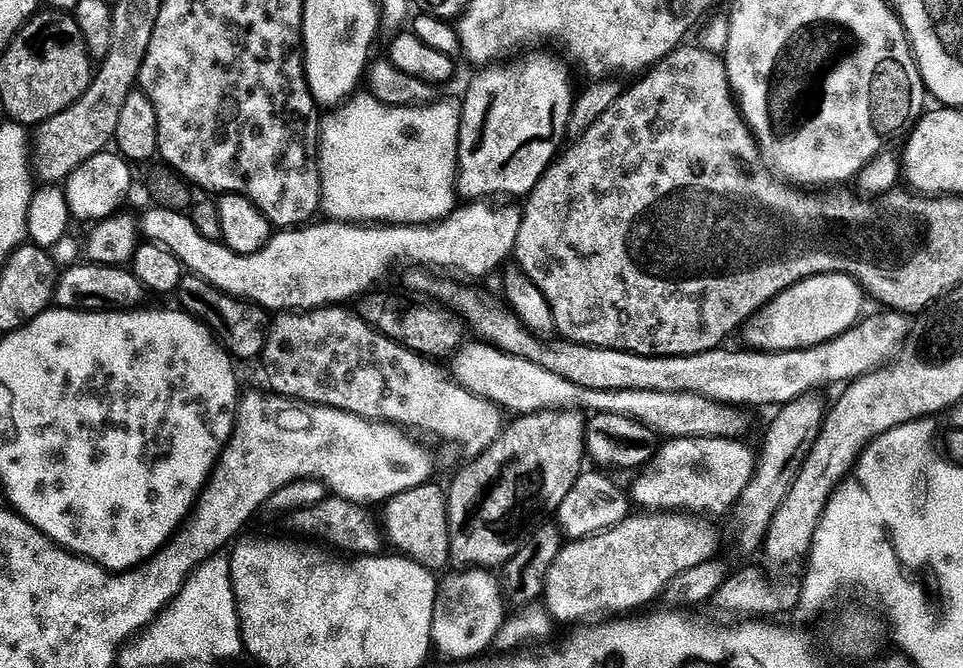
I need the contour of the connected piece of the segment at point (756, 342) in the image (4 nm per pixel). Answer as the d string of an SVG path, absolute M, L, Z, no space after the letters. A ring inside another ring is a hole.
M851 275L812 276L790 286L785 292L779 292L747 321L747 347L758 352L798 352L816 344L825 344L827 340L850 331L865 311L866 293L849 276Z

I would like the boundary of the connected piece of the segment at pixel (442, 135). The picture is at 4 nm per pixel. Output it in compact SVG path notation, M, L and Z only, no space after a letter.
M356 94L351 97L347 102L341 103L335 110L323 117L320 126L320 147L318 149L318 167L320 170L320 195L322 197L322 208L326 213L329 212L331 219L336 222L375 222L380 226L428 226L433 222L439 222L444 219L445 216L449 216L451 212L455 212L458 207L458 153L460 150L460 117L462 115L461 109L456 108L452 104L428 104L425 108L418 108L422 106L389 106L383 104L381 100L376 100L371 94Z

